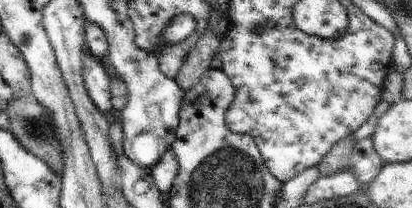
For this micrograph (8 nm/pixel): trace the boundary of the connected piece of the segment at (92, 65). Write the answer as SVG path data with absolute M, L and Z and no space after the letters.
M86 50L83 65L84 85L87 89L87 94L91 97L93 104L99 109L99 112L102 112L105 118L111 121L111 117L107 117L107 114L113 110L110 101L110 78L97 60Z

